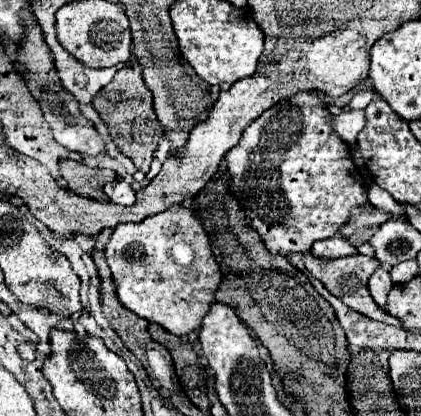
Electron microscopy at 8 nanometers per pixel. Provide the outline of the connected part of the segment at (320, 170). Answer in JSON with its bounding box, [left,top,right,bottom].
[225,93,373,255]

